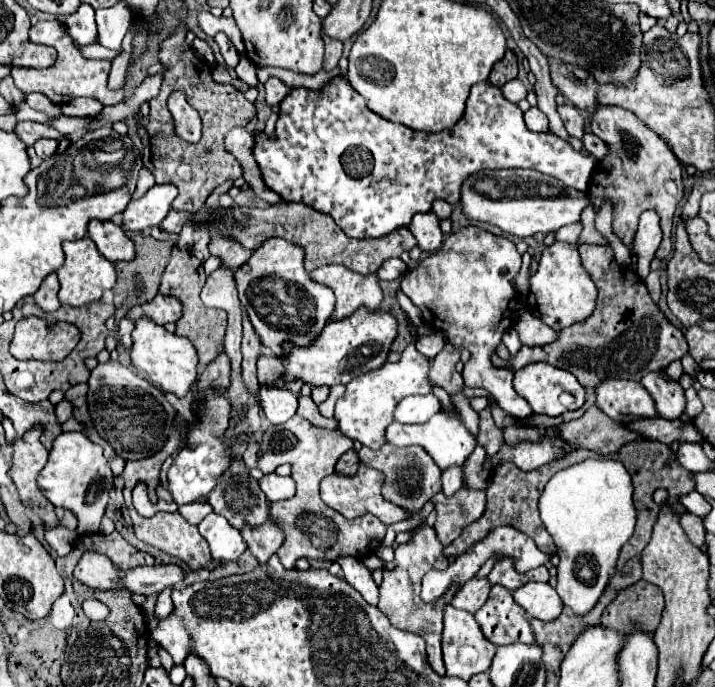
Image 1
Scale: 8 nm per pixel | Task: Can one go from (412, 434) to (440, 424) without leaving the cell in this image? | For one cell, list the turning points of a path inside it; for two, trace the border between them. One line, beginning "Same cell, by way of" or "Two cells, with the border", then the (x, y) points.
Same cell, by way of (426, 436)

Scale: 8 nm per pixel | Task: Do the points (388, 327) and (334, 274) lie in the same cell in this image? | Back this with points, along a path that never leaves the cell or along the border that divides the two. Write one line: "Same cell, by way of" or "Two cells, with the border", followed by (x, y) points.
Two cells, with the border (334, 320), (343, 320), (354, 314), (361, 307), (368, 307), (372, 310), (379, 309)

